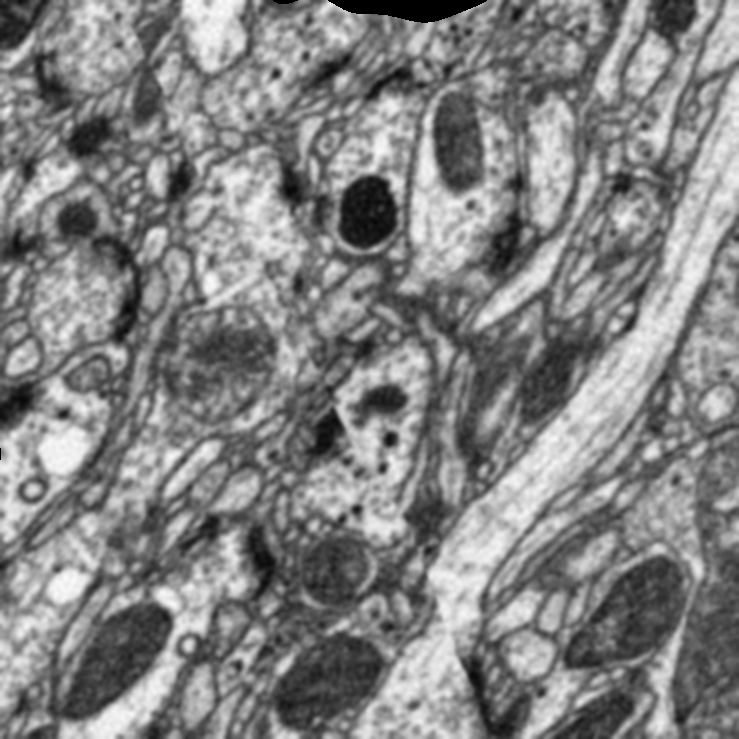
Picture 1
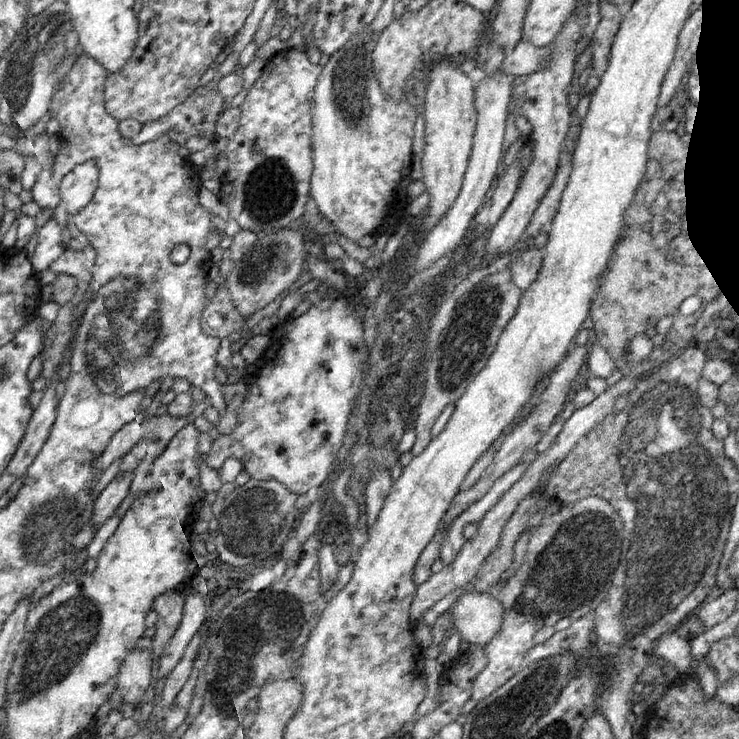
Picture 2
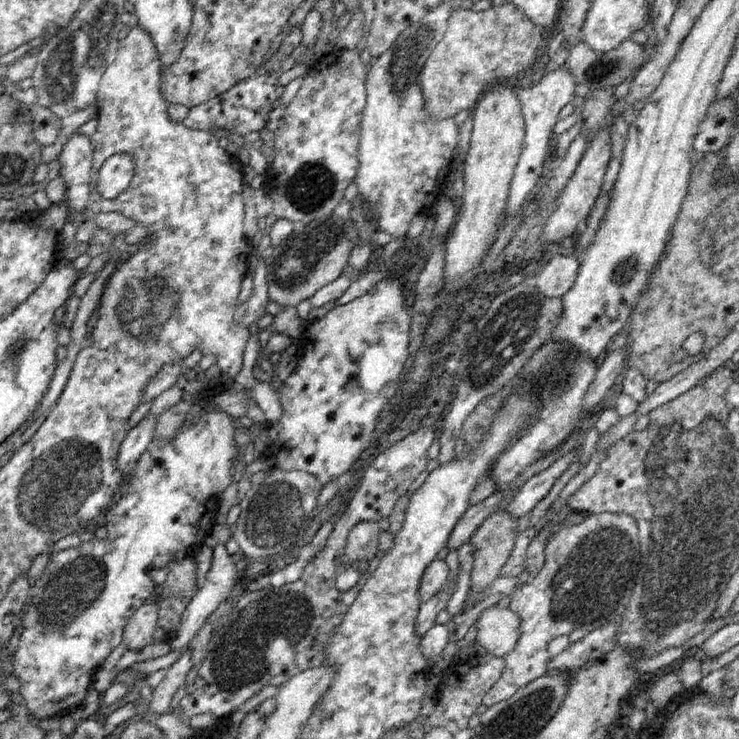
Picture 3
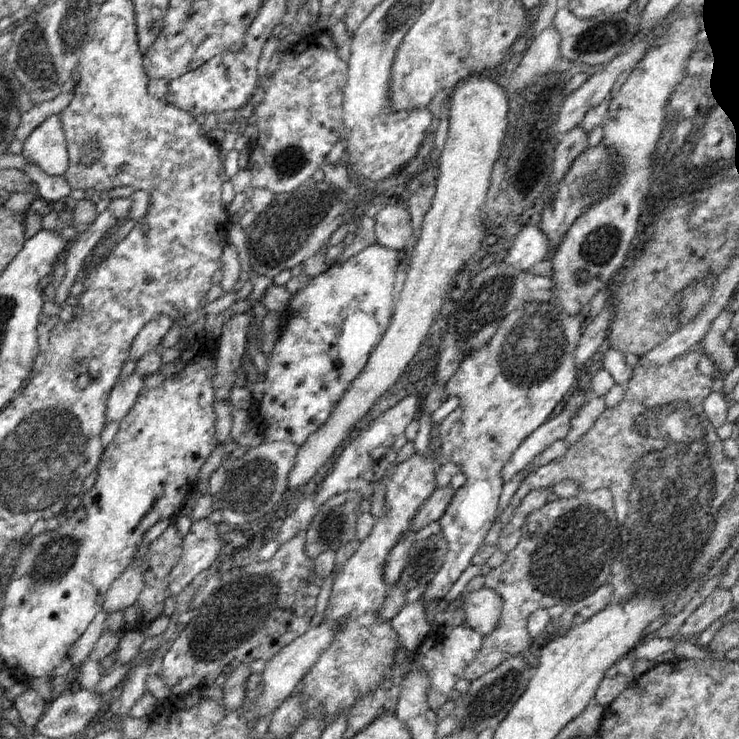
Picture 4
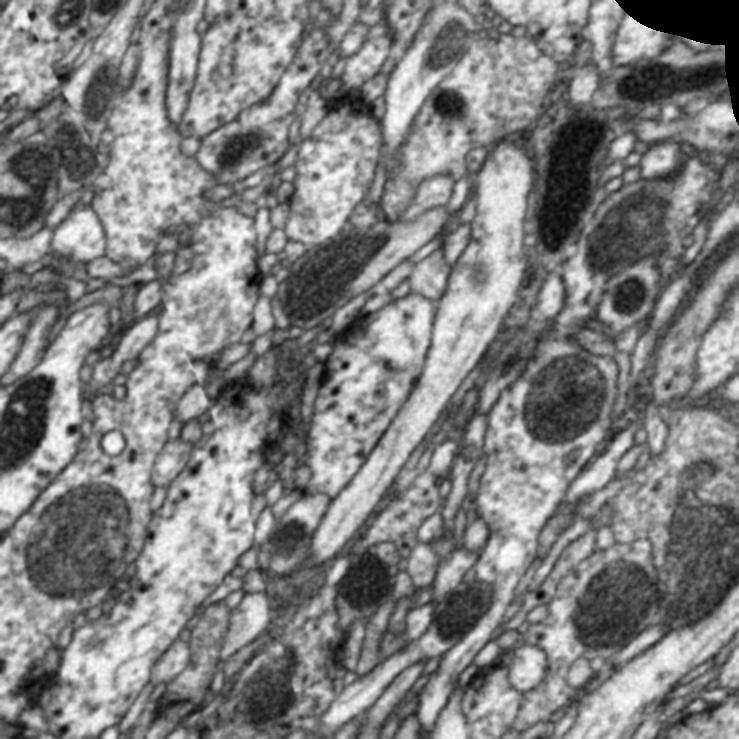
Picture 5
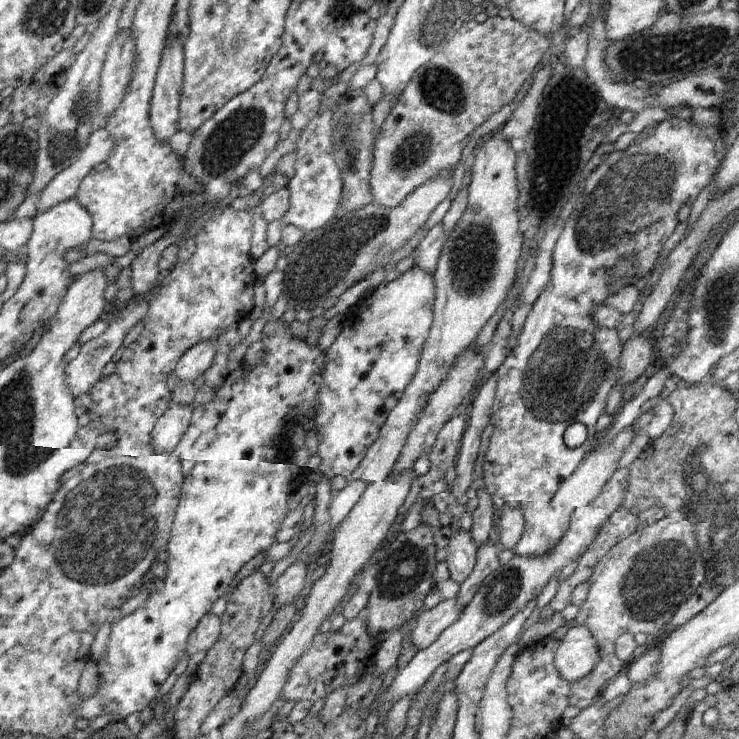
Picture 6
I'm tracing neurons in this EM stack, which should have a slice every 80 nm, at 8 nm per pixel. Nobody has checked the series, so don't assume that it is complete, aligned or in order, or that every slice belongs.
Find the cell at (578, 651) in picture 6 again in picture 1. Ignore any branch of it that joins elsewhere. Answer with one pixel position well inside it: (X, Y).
(528, 655)

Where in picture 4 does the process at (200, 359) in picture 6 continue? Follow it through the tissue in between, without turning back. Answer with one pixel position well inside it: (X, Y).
(148, 340)

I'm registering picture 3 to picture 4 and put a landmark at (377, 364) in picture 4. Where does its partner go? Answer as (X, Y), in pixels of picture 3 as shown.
(400, 390)

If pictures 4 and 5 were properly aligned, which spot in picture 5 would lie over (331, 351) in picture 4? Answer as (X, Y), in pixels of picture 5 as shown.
(364, 406)

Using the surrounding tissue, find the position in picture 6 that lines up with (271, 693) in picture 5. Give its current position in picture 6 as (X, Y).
(305, 666)

